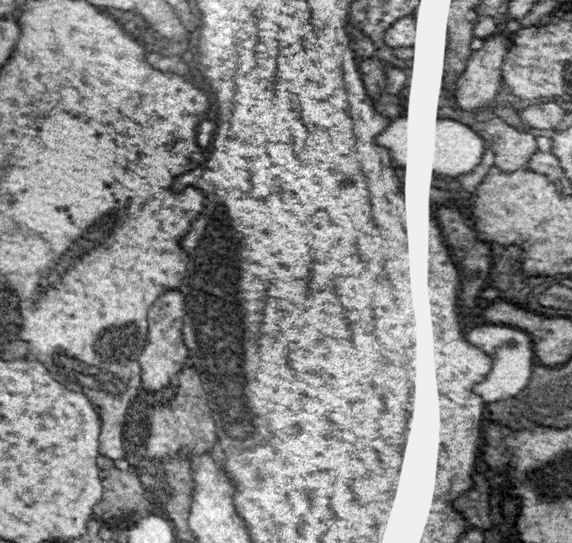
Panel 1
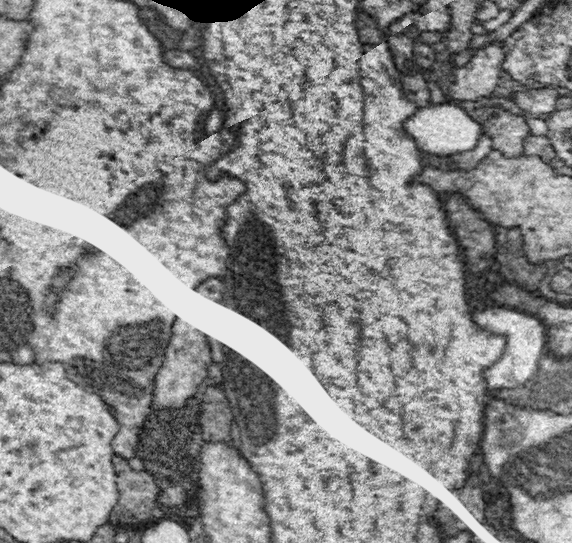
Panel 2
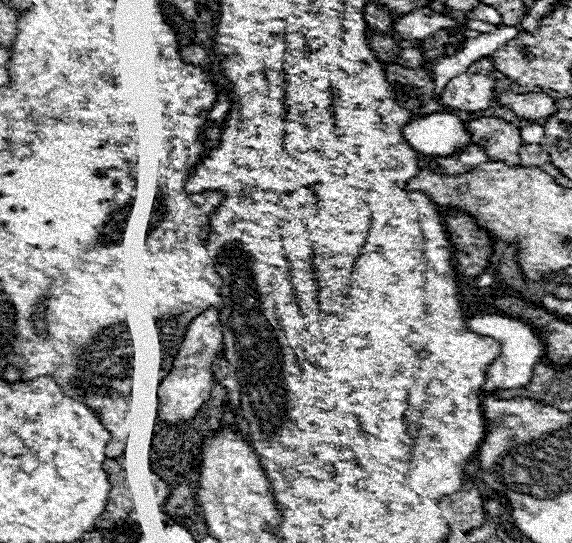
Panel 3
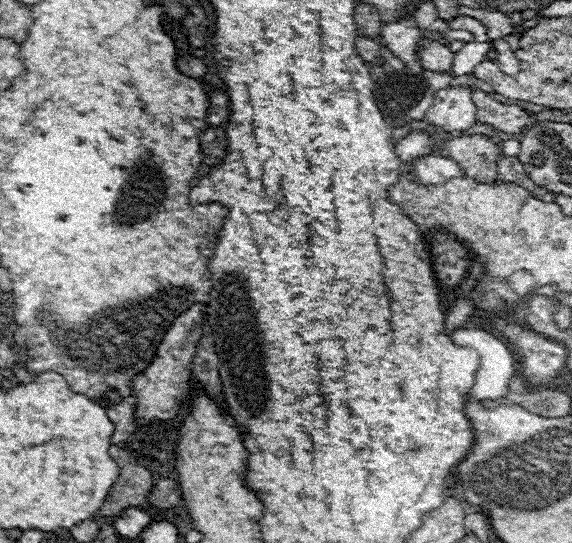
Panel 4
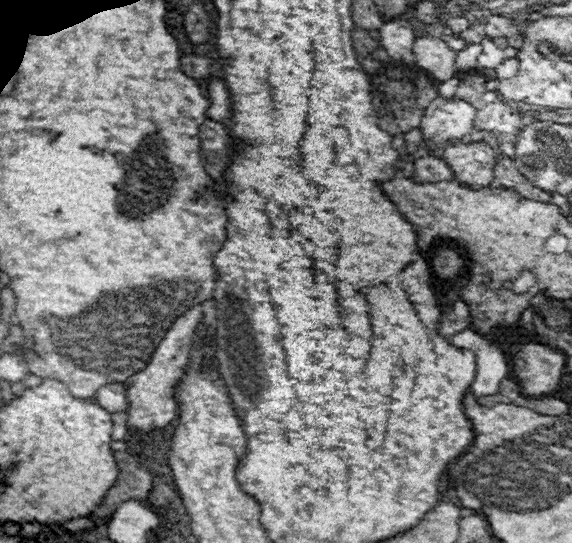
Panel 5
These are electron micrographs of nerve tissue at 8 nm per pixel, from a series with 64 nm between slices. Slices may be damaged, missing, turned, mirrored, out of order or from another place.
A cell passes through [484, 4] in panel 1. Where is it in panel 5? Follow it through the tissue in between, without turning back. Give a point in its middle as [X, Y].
[496, 26]

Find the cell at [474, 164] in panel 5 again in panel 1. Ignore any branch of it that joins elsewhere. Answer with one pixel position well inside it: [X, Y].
[513, 147]

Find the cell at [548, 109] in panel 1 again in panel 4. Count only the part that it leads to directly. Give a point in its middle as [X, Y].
[510, 119]

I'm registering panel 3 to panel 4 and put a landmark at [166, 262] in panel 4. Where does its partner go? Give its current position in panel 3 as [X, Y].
[178, 270]

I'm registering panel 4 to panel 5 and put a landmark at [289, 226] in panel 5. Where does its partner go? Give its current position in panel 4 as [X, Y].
[289, 226]

